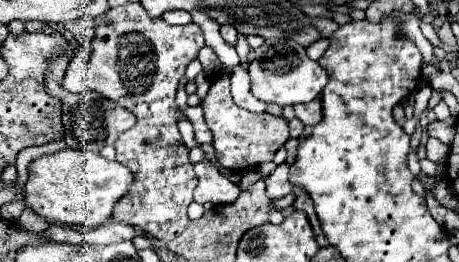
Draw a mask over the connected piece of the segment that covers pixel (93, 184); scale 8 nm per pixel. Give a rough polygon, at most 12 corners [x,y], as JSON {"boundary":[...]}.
{"boundary":[[62,149],[28,165],[24,199],[50,223],[100,227],[132,173]]}

